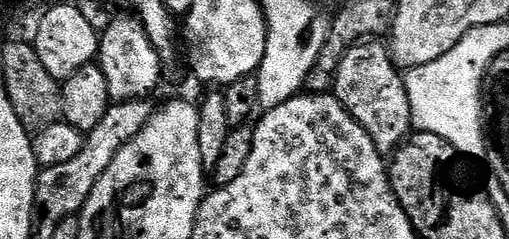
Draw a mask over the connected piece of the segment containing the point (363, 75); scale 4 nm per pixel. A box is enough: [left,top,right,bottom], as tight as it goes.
[334,40,414,152]

